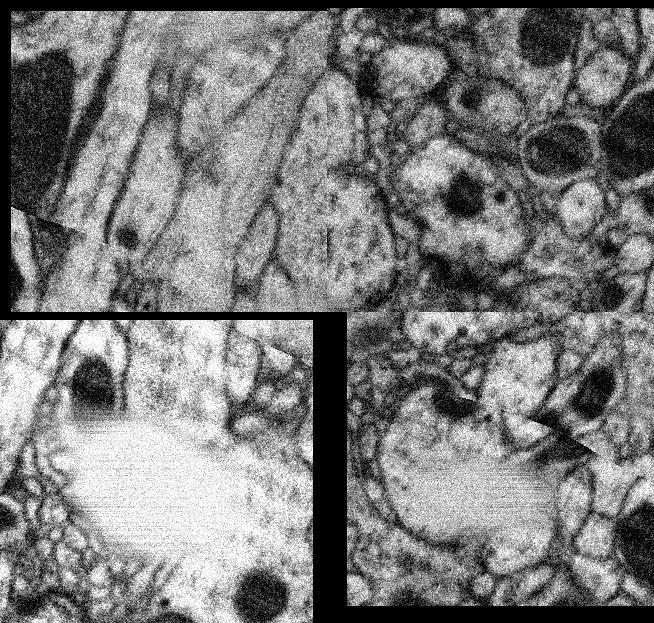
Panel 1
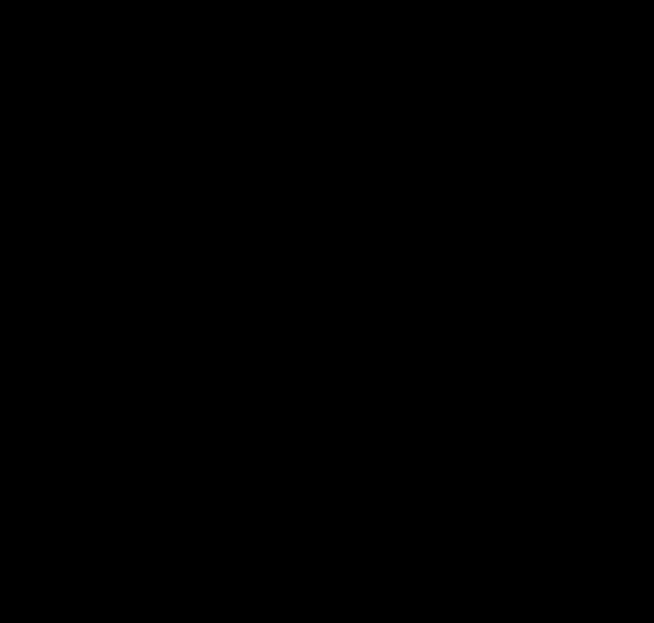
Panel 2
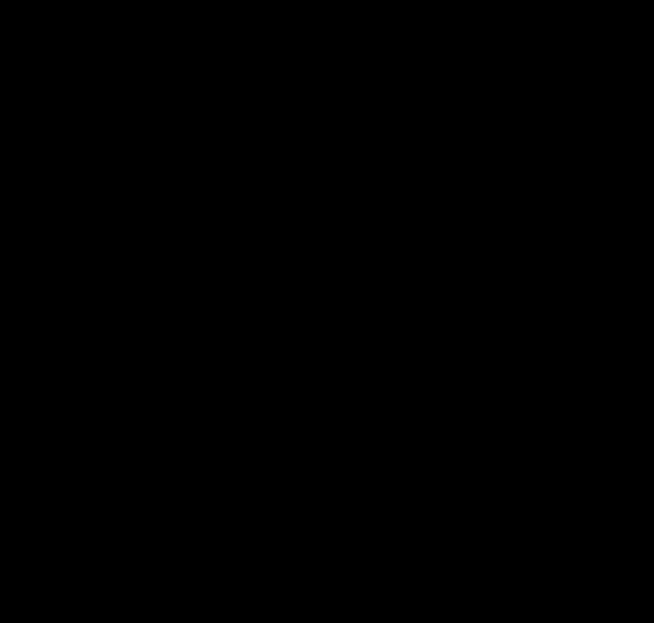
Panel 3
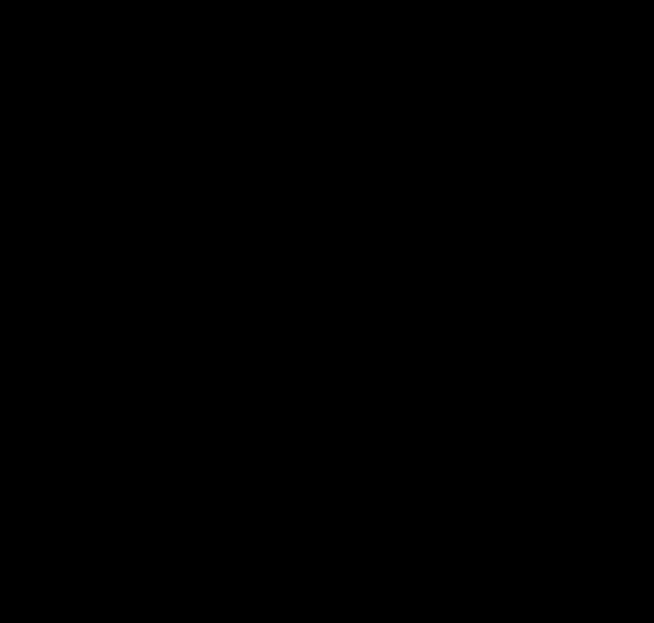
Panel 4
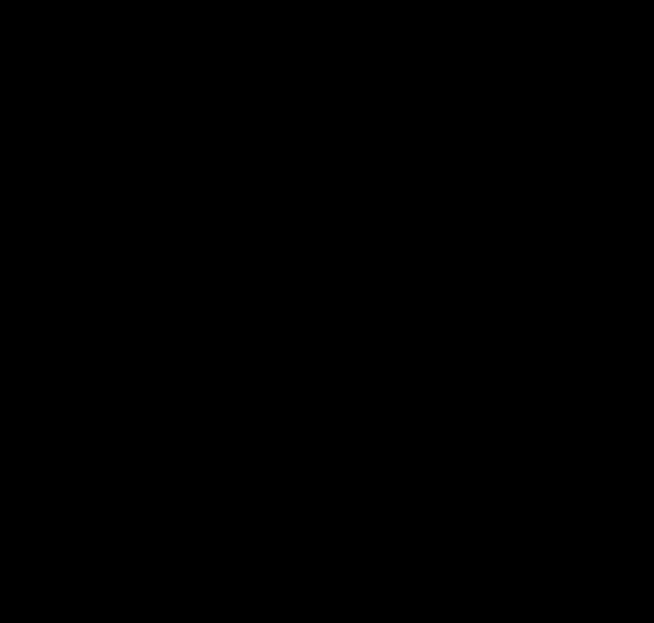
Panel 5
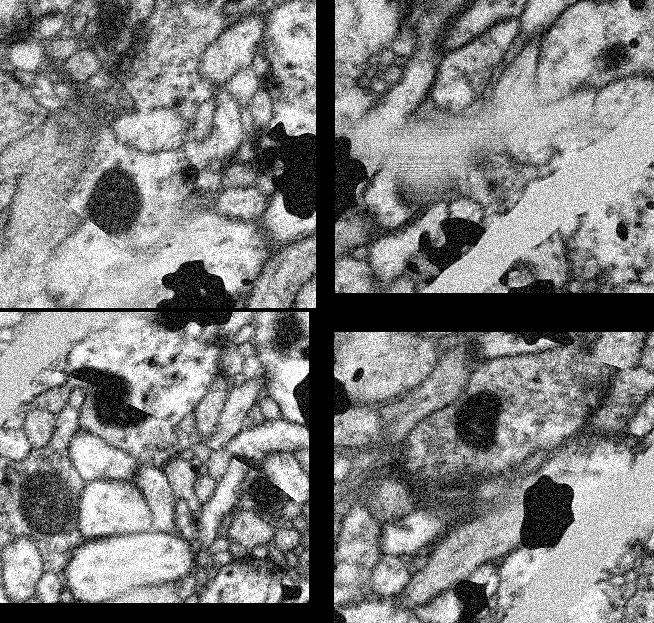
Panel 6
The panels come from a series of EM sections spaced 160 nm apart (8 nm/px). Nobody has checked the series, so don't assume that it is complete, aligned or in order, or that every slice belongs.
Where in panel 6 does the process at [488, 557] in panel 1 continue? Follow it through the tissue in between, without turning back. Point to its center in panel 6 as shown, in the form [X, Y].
[106, 508]

